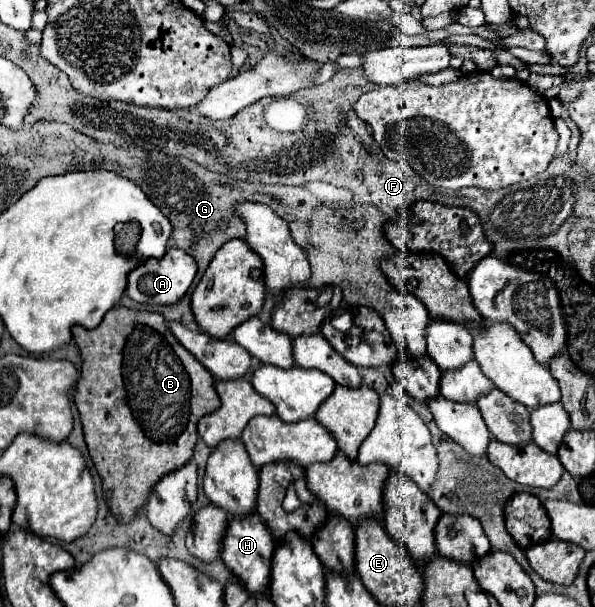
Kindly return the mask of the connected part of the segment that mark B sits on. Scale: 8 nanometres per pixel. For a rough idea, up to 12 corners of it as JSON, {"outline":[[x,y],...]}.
{"outline":[[159,313],[73,327],[75,403],[129,523],[191,461],[215,379]]}

